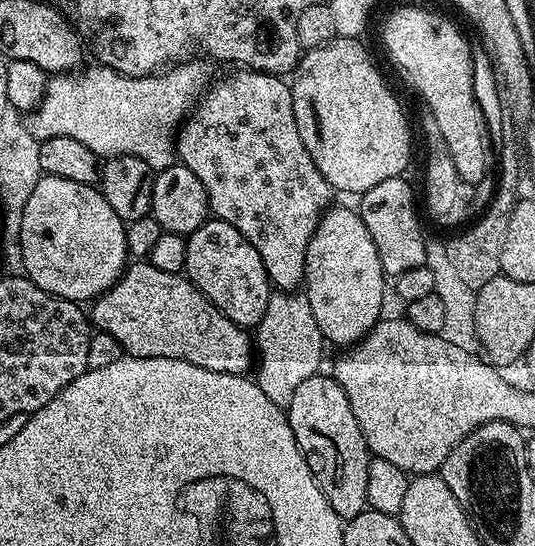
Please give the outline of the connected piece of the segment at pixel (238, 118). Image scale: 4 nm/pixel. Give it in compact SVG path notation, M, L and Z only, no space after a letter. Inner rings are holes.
M250 69L232 71L235 72L225 76L220 83L215 81L208 86L203 98L199 100L197 106L178 128L177 159L183 166L193 169L193 173L197 173L197 177L201 177L201 185L205 185L205 193L211 206L210 214L214 218L236 227L247 238L249 245L253 245L253 249L257 249L257 253L261 253L263 264L267 270L267 278L270 279L272 288L294 292L303 282L303 266L313 233L319 222L323 220L324 211L332 206L333 189L329 185L329 181L325 181L325 177L321 177L321 169L317 169L317 165L313 165L313 157L309 157L309 149L305 149L305 141L301 141L301 133L297 133L297 117L293 117L293 93L290 82L286 78L270 75L264 71Z

